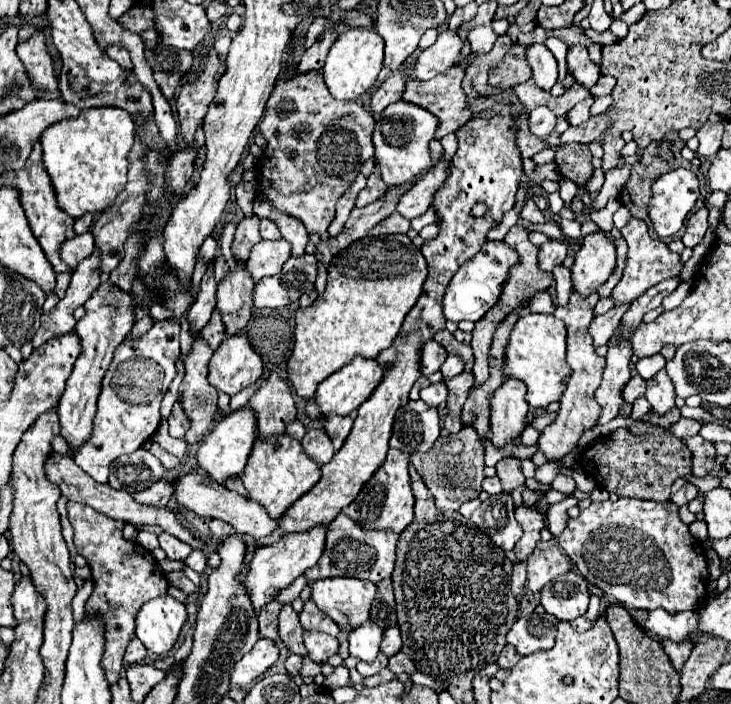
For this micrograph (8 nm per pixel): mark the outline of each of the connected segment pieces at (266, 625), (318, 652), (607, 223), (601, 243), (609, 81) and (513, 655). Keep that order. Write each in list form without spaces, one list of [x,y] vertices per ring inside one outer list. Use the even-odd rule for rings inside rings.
[[[273,600],[271,604],[267,604],[267,608],[263,608],[259,612],[259,634],[261,634],[261,638],[269,638],[269,640],[273,638],[273,640],[277,640],[277,644],[283,644],[279,634],[277,634],[277,616],[281,612],[281,606],[283,606],[283,602]]]
[[[303,630],[303,642],[305,642],[305,648],[307,648],[307,656],[317,664],[327,662],[327,658],[337,654],[337,648],[339,648],[337,638],[327,636],[325,632]]]
[[[612,196],[609,198],[606,206],[600,211],[590,214],[591,220],[596,223],[604,232],[610,232],[614,227],[613,214],[620,208],[621,201],[618,197]]]
[[[601,230],[583,238],[575,264],[571,268],[573,288],[581,296],[589,296],[597,290],[615,268],[615,244]]]
[[[601,76],[597,80],[597,84],[587,88],[587,90],[591,92],[591,96],[603,96],[603,94],[609,94],[613,90],[613,86],[615,86],[615,78],[613,76]]]
[[[507,644],[505,648],[503,648],[503,652],[501,652],[501,656],[497,658],[497,664],[499,664],[499,668],[513,668],[517,662],[521,660],[521,656],[515,652],[515,648],[511,648],[511,644]]]

